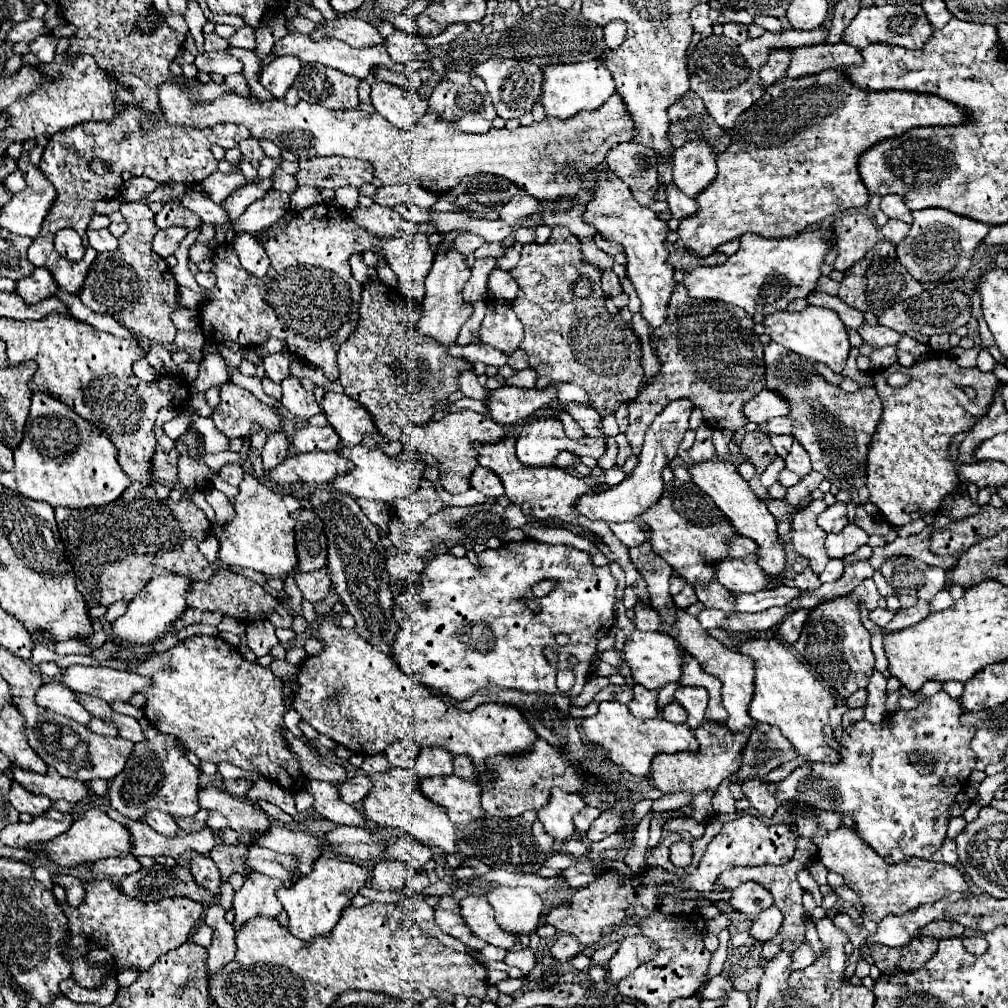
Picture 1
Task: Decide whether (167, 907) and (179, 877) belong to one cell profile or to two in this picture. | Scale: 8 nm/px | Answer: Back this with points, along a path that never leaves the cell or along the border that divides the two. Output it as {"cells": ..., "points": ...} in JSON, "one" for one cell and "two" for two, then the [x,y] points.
{"cells":"two","points":[[117,882],[122,894],[143,903],[159,902],[162,898],[167,897],[184,897],[203,905]]}

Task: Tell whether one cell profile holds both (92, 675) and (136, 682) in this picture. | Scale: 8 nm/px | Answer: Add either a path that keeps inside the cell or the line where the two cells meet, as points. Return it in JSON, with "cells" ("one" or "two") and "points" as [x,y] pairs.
{"cells":"one","points":[[114,676]]}

